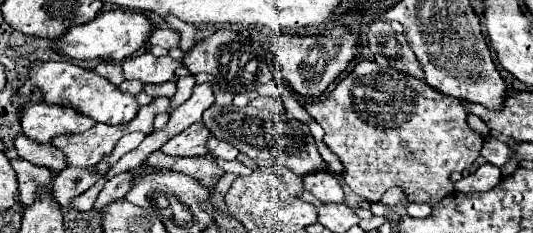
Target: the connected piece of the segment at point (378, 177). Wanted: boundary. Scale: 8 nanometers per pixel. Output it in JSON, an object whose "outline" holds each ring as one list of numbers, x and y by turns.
{"outline":[[360,61,352,73,348,73,334,87,334,91,330,91,328,99,312,101,302,107,322,125,324,143,340,157,346,171,344,181,348,187,370,203,380,201,386,189,398,185,406,191,408,201,428,203,430,207,436,207,446,195,454,191,450,173,468,169,480,155,484,143,482,135,468,127,466,111,460,107,458,99,450,99,402,71,380,67,376,61]]}

